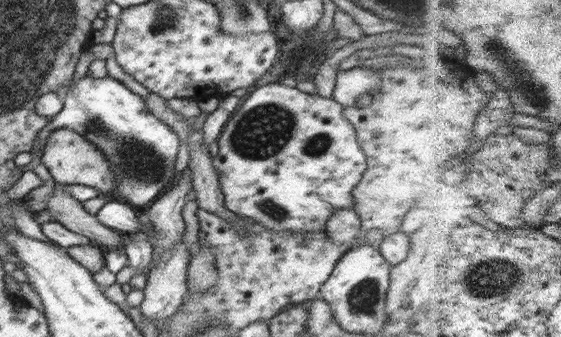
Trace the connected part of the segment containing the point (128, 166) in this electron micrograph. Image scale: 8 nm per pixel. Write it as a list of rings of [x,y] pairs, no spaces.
[[[85,75],[75,83],[70,83],[63,110],[38,132],[40,148],[32,154],[32,161],[23,167],[24,171],[33,172],[35,167],[42,164],[47,138],[52,131],[59,128],[77,131],[103,151],[116,175],[116,191],[121,193],[127,205],[141,207],[151,202],[179,171],[174,168],[181,146],[179,136],[165,122],[149,112],[143,97],[133,93],[129,87],[113,77],[93,78]]]

